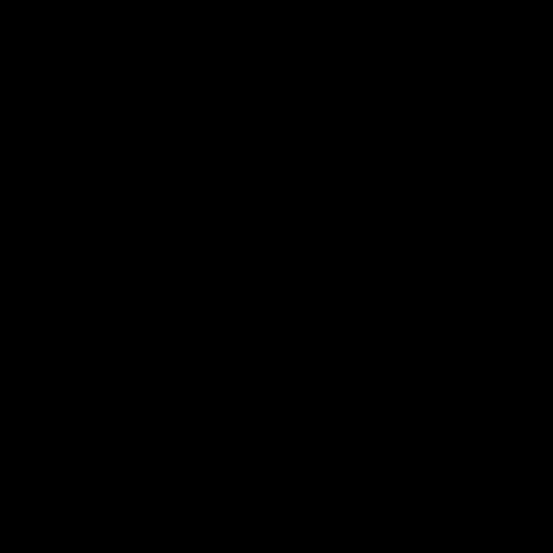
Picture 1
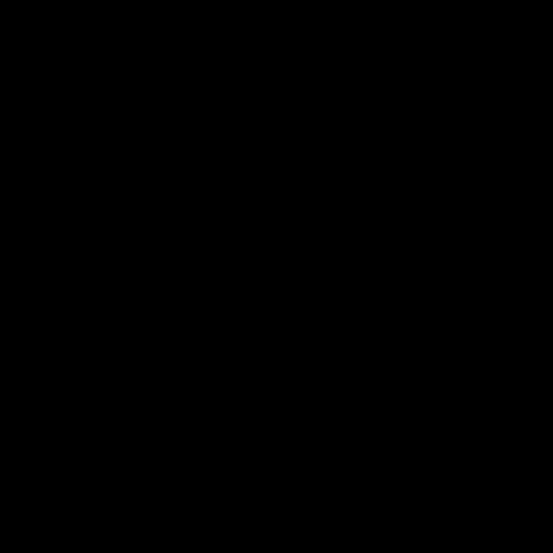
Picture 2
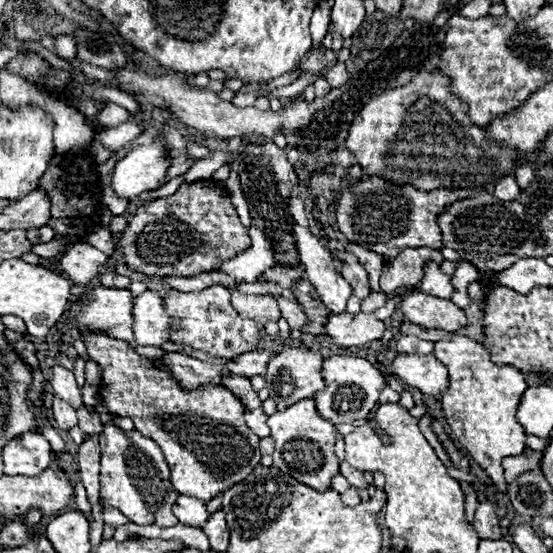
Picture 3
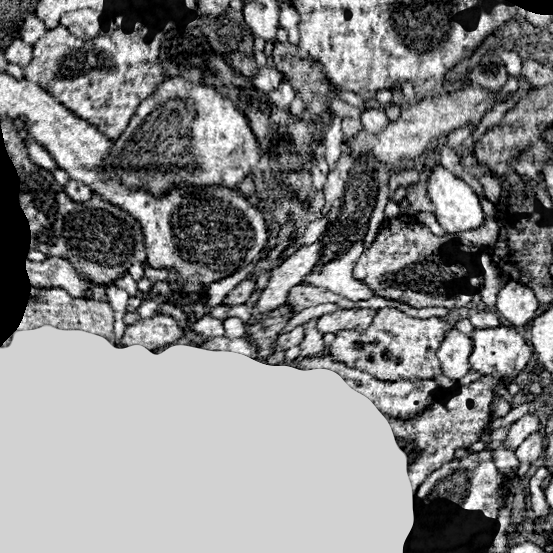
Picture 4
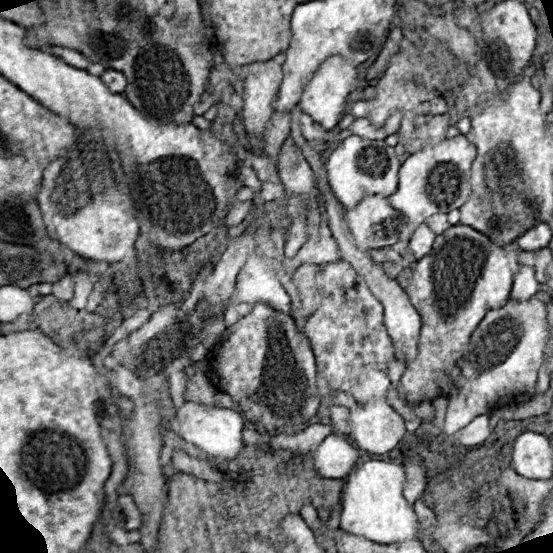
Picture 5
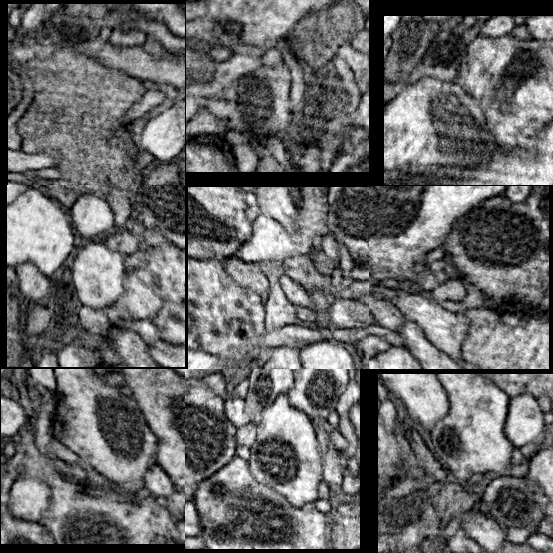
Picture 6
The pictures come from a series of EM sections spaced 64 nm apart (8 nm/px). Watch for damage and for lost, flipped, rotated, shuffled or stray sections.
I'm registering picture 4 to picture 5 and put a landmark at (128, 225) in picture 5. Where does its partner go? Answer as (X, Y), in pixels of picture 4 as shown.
(228, 172)

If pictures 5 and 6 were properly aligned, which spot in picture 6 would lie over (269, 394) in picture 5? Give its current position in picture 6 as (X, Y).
(172, 188)

